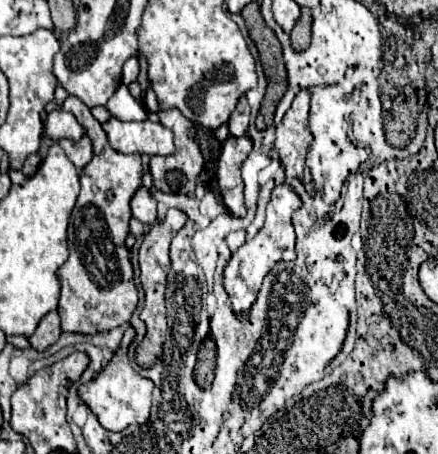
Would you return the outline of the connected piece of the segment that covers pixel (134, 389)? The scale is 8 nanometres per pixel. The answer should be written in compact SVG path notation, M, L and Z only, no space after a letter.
M129 327L125 331L125 335L123 335L123 341L121 341L119 349L113 353L111 361L107 363L107 367L103 367L103 371L95 379L91 379L85 385L79 385L79 389L77 389L79 397L95 413L95 417L99 419L99 423L105 429L109 429L109 431L123 431L125 427L129 427L131 424L143 425L149 419L153 383L149 379L141 377L131 367L131 361L127 357L127 347L129 347L129 343L133 339L135 339L135 329Z

